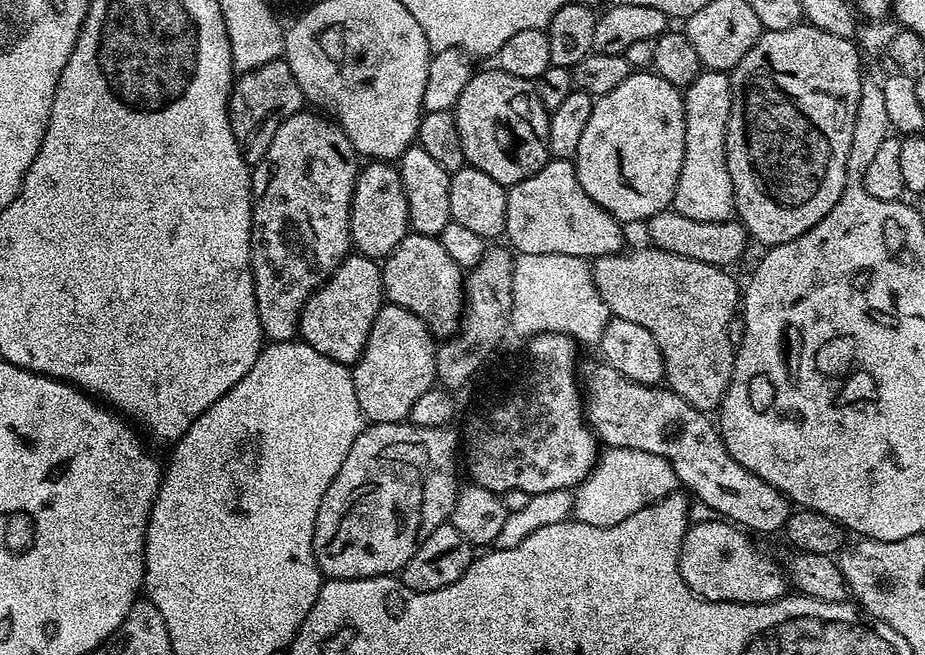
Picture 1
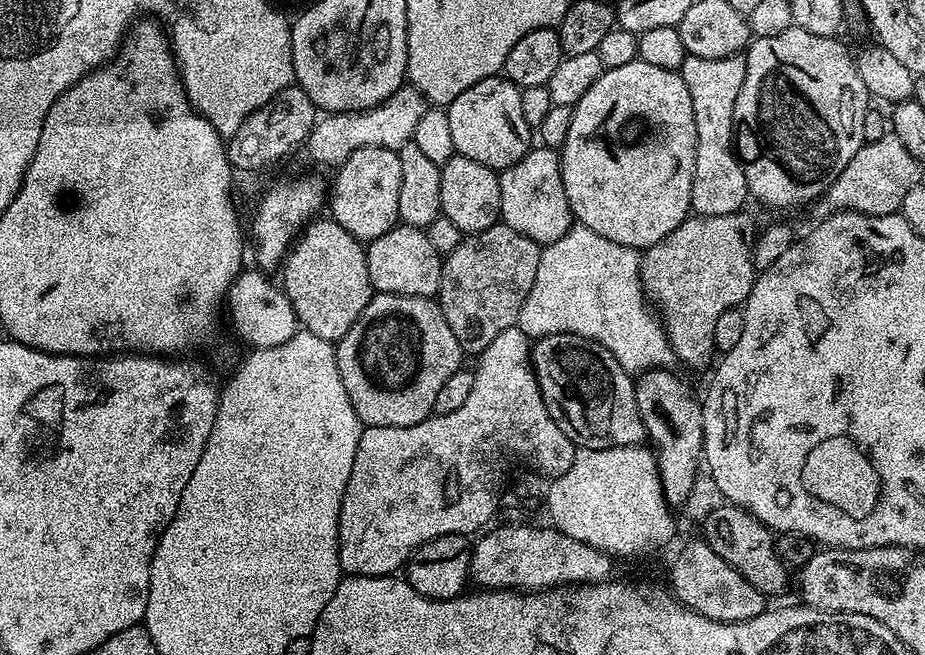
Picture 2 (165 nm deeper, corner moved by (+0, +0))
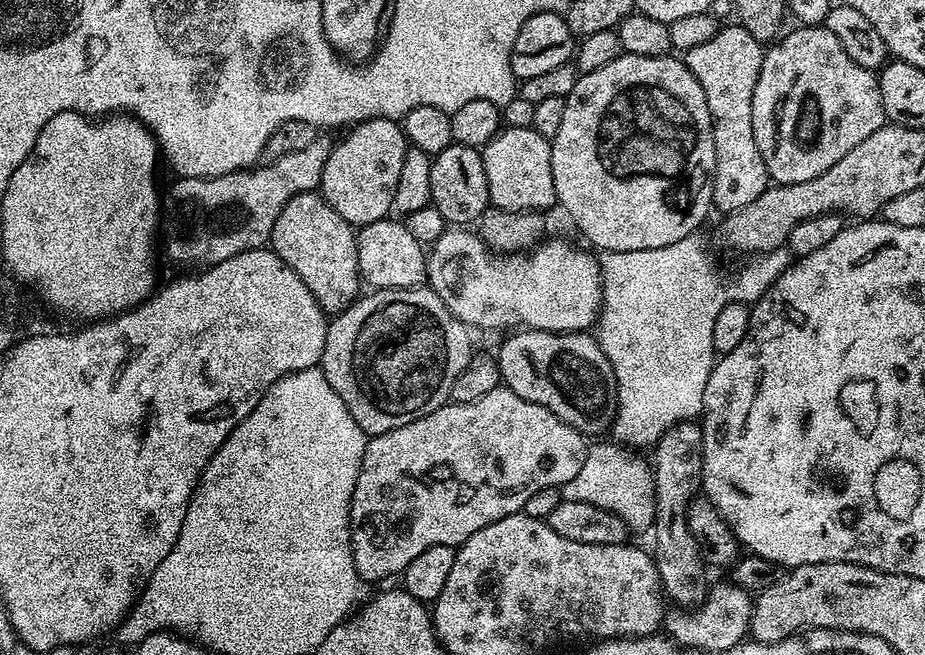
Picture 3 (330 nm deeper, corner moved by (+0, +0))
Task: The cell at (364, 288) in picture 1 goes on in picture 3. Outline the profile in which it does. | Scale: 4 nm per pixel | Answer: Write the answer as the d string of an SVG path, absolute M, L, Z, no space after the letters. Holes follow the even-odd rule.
M319 191L303 192L282 206L282 214L278 214L274 222L270 248L294 274L298 274L298 278L302 278L302 282L306 282L306 290L314 294L325 313L339 314L362 292L356 233L357 229L324 201Z

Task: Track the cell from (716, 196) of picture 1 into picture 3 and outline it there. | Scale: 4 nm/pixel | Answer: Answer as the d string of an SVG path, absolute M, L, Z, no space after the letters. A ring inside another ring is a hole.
M739 23L721 27L719 32L710 38L710 42L702 46L694 46L694 50L683 53L684 64L698 78L702 86L702 94L706 94L706 106L710 106L710 118L714 130L714 178L712 179L712 207L720 214L734 210L742 210L742 206L750 206L758 194L762 194L770 186L770 177L766 170L766 162L762 162L762 154L758 154L758 142L754 142L754 122L752 121L752 103L754 102L754 86L758 86L758 74L762 70L765 49L761 41L754 38Z

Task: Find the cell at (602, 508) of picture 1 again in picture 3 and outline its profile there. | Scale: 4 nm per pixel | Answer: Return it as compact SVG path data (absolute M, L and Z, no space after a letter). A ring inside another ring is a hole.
M615 442L607 443L593 443L589 447L586 458L582 462L582 470L578 470L578 474L574 474L574 478L570 478L570 482L566 482L562 486L563 499L593 503L594 506L601 507L602 510L616 515L629 530L635 530L635 528L651 529L656 518L656 484L652 481L652 469L649 461L645 457L643 460L640 457L643 455L639 451Z

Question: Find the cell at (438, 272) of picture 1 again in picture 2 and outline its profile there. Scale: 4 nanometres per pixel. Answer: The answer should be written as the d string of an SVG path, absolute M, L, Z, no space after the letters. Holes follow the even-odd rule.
M400 224L382 234L382 238L367 241L366 270L370 270L370 282L377 293L432 298L440 291L442 253L430 246L430 238L425 229Z

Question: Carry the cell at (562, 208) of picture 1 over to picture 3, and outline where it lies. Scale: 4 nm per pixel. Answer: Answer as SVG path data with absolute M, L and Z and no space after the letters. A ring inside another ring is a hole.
M501 127L496 137L484 145L480 157L486 166L486 186L491 207L515 212L548 210L557 203L552 173L552 145L532 128Z

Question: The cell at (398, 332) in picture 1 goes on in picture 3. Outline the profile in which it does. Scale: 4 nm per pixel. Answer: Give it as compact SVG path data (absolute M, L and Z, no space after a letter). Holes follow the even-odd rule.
M428 286L419 288L381 288L369 291L367 294L357 298L345 312L331 317L328 333L326 334L326 346L318 367L324 373L326 382L330 382L334 394L338 394L340 401L346 402L346 410L354 418L356 426L369 437L374 437L378 434L386 434L390 430L398 430L398 426L406 426L410 422L420 420L426 414L430 414L442 405L449 403L454 378L458 378L458 374L462 374L462 370L466 370L466 362L470 362L470 358L474 354L474 348L472 348L471 338L468 337L468 332L470 333L469 325L451 312L445 297L441 293L439 296L438 293L431 292Z

